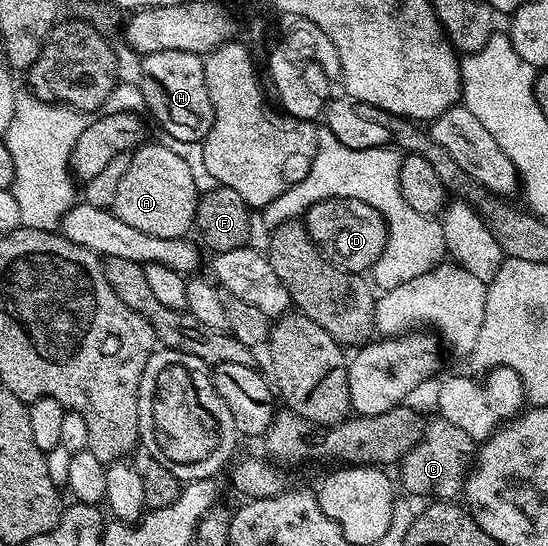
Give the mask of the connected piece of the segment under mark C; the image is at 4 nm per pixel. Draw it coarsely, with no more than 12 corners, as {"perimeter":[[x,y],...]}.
{"perimeter":[[428,419],[423,439],[398,461],[415,496],[454,501],[476,441]]}

